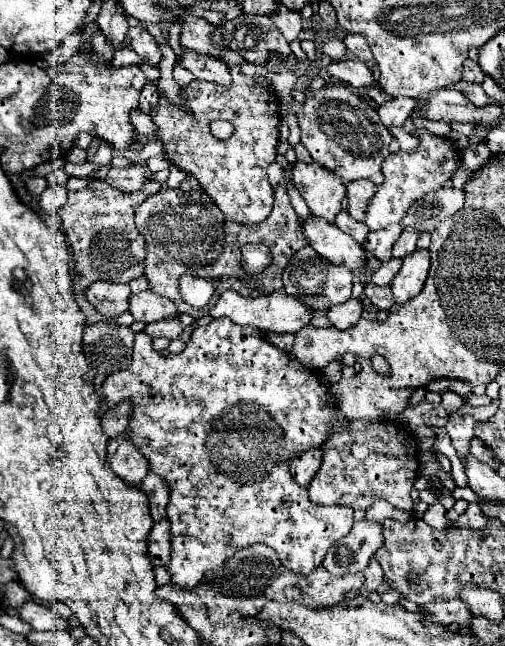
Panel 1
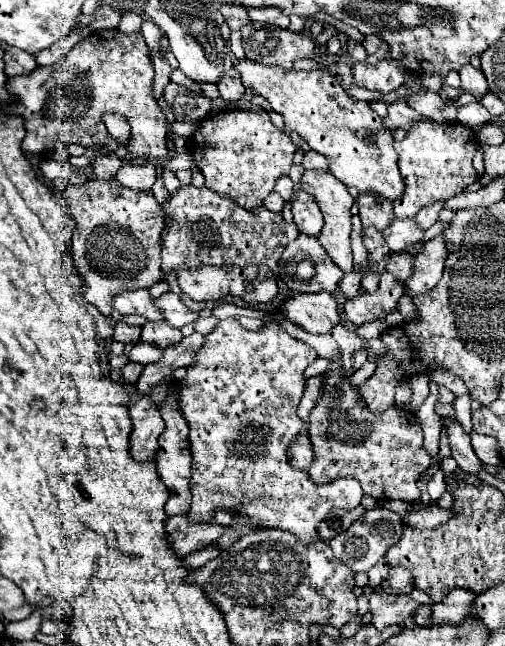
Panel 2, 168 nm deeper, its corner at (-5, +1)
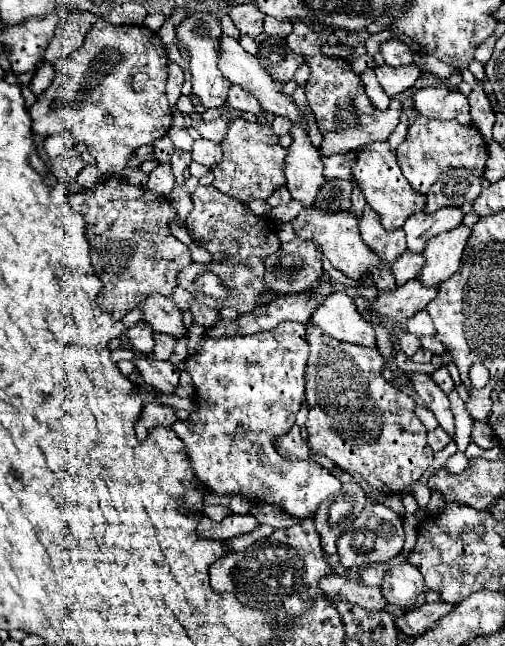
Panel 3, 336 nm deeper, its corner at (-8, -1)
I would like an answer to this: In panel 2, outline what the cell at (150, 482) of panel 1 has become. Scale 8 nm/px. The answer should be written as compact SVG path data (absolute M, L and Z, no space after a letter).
M170 389L168 391L168 399L160 409L162 419L166 421L166 429L160 435L160 447L156 453L156 471L162 479L162 483L168 487L168 501L164 505L164 511L168 515L186 515L190 509L190 501L192 501L192 493L190 493L190 465L192 465L192 457L190 457L190 443L188 443L188 425L184 421L184 417L178 413L178 405L176 405L176 393Z

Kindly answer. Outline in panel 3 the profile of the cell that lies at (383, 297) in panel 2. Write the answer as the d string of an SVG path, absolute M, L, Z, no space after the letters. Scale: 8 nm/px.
M411 279L403 287L397 287L397 291L381 293L375 301L371 301L371 313L401 321L423 311L435 297L437 287L425 287L419 279Z

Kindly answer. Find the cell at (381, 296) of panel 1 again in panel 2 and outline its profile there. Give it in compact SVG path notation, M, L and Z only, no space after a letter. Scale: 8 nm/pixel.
M408 295L400 299L400 303L398 303L398 313L400 313L404 319L410 319L410 317L414 317L414 315L416 315L416 309L414 309L412 299L410 299Z

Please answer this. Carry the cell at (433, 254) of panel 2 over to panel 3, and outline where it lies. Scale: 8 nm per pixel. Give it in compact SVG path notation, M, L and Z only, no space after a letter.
M461 223L453 231L429 239L423 251L427 263L419 277L423 285L439 285L459 269L469 235L471 235L471 227Z

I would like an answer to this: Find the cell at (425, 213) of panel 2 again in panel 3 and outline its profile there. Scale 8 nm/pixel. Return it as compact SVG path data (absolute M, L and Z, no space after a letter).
M453 169L439 175L437 183L427 191L425 213L433 213L445 205L461 207L465 201L475 201L481 193L481 177L465 169Z

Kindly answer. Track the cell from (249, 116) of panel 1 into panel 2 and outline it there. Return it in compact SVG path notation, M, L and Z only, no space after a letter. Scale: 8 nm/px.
M262 107L222 111L221 117L201 123L201 135L202 145L190 145L188 151L206 179L206 187L222 197L234 199L244 209L254 211L262 207L268 193L272 193L276 179L290 173L296 145L284 131L274 127L268 111Z

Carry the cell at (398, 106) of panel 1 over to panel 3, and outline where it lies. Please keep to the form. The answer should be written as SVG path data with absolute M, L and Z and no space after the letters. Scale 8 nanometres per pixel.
M433 83L419 89L413 95L415 109L429 119L453 119L459 123L471 123L467 97L445 83Z

